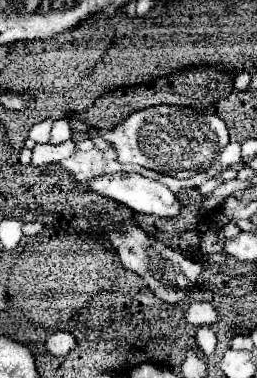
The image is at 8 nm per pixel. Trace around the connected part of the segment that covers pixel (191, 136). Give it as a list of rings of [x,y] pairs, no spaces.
[[[172,105],[134,111],[114,129],[106,131],[104,139],[114,147],[118,163],[142,165],[176,179],[190,179],[203,172],[211,179],[221,173],[225,167],[219,162],[220,151],[230,141],[228,127],[218,115],[208,115],[204,109]]]

